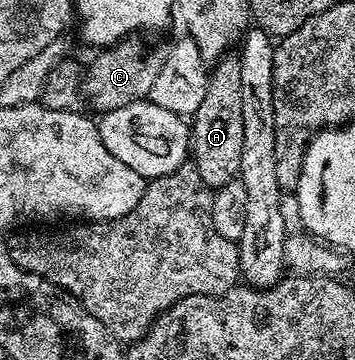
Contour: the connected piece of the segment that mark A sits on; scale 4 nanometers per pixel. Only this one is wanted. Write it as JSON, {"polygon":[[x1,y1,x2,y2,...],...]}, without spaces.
{"polygon":[[228,54,215,61,207,77,205,99,197,106,189,131,190,159,197,166,197,174,201,174,210,188,220,188,238,177,241,145,245,139,245,125,241,123,241,62,238,55]]}

